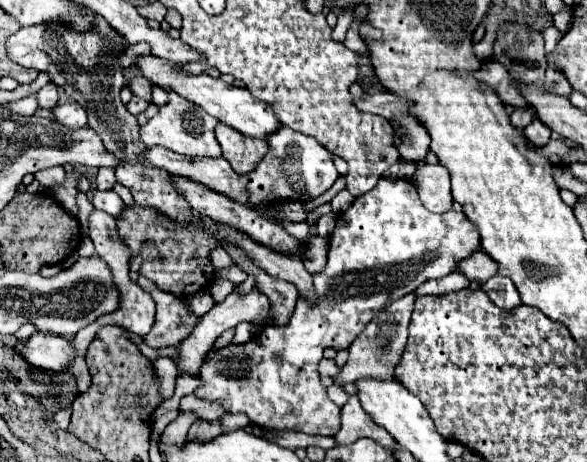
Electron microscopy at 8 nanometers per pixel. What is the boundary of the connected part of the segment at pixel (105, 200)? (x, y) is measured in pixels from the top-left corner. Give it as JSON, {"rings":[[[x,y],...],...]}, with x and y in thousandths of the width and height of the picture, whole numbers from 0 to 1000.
{"rings":[[[189,409],[189,413],[162,413],[162,422],[158,422],[158,448],[162,452],[172,452],[172,457],[182,457],[186,465],[193,465],[193,470],[203,470],[203,461],[210,457],[210,448],[213,448],[213,439],[206,435],[206,426]]]}

